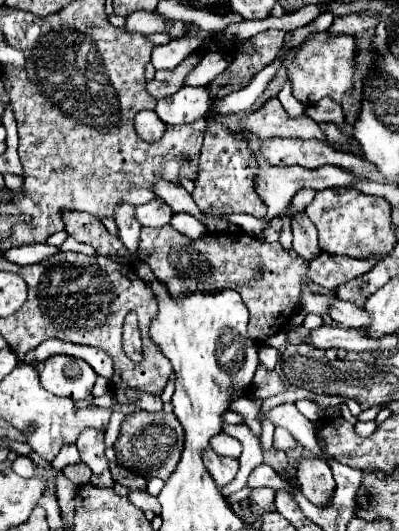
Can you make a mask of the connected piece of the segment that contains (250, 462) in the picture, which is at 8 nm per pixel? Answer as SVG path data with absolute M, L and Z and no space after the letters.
M224 425L222 427L228 435L236 437L242 445L244 445L244 451L240 455L240 471L238 475L234 477L234 481L230 483L230 487L224 487L222 489L222 495L228 497L236 491L240 491L246 481L248 481L248 475L254 471L254 467L258 467L262 463L262 449L260 449L260 441L258 437L246 427L246 425Z

